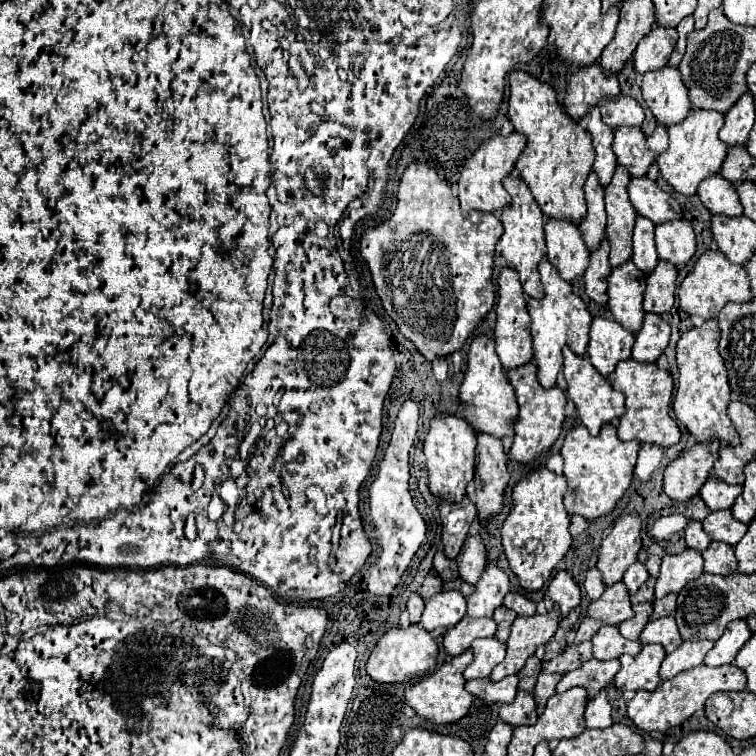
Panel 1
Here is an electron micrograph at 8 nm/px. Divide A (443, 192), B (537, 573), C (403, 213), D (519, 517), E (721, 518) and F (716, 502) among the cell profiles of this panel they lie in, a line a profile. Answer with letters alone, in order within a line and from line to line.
A C
B D
E
F

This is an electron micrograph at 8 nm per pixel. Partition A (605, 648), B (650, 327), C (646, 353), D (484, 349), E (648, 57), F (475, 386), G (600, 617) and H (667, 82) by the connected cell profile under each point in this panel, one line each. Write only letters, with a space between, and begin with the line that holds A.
A
B C
D F
E
G
H

